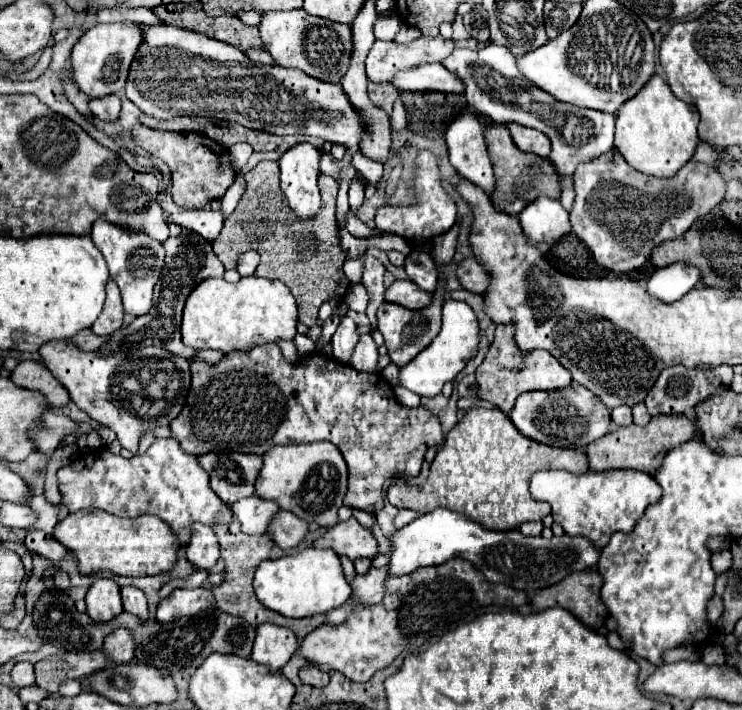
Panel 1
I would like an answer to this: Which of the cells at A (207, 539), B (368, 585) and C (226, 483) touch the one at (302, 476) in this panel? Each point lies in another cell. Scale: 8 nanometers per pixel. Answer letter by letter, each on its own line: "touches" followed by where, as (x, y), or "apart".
A: apart
B: apart
C: touches (258, 474)

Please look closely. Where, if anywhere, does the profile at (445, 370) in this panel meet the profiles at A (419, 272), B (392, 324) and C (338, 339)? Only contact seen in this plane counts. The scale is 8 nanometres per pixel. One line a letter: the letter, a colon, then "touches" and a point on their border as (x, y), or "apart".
A: apart
B: touches (431, 341)
C: apart

